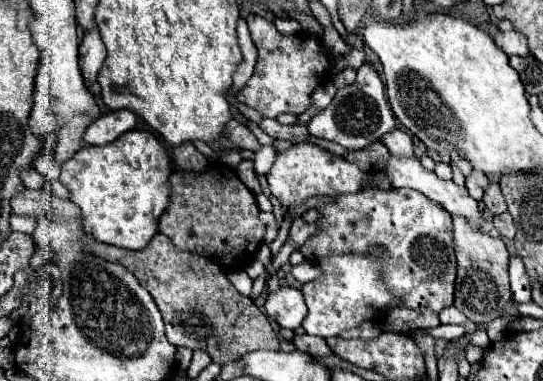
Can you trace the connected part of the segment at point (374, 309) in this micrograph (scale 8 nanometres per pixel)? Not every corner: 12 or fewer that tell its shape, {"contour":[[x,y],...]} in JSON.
{"contour":[[328,256],[304,284],[306,334],[338,336],[394,308],[378,258]]}

